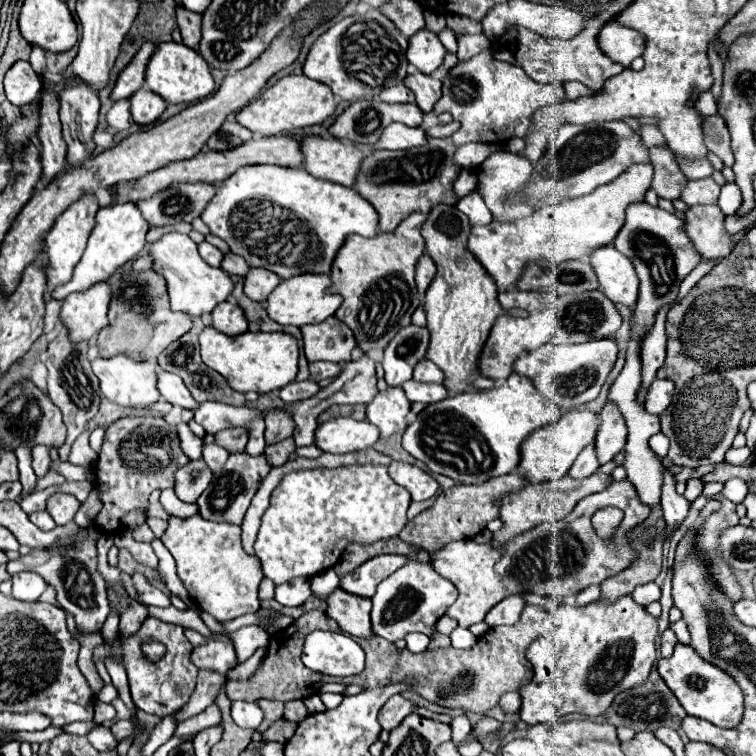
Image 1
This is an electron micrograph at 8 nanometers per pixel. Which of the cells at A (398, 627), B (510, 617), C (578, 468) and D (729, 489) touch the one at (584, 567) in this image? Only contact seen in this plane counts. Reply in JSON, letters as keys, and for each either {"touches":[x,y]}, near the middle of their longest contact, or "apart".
{"A":{"touches":[449,581]},"B":{"touches":[500,601]},"C":"apart","D":"apart"}

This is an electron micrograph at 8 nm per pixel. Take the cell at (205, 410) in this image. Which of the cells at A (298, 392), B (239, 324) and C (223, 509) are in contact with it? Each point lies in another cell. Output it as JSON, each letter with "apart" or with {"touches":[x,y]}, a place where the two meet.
{"A":"apart","B":"apart","C":{"touches":[253,455]}}

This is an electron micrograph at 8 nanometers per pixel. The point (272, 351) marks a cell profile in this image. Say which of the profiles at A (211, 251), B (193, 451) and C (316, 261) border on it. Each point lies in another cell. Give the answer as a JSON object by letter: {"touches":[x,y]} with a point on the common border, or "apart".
{"A":"apart","B":"apart","C":"apart"}

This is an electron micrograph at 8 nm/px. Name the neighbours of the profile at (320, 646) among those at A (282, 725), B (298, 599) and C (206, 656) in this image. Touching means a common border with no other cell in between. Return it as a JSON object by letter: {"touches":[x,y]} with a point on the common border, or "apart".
{"A":"apart","B":"apart","C":"apart"}

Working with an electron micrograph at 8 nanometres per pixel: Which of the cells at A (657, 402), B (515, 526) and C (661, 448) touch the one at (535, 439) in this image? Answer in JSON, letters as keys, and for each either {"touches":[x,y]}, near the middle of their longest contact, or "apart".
{"A":"apart","B":{"touches":[548,481]},"C":"apart"}

